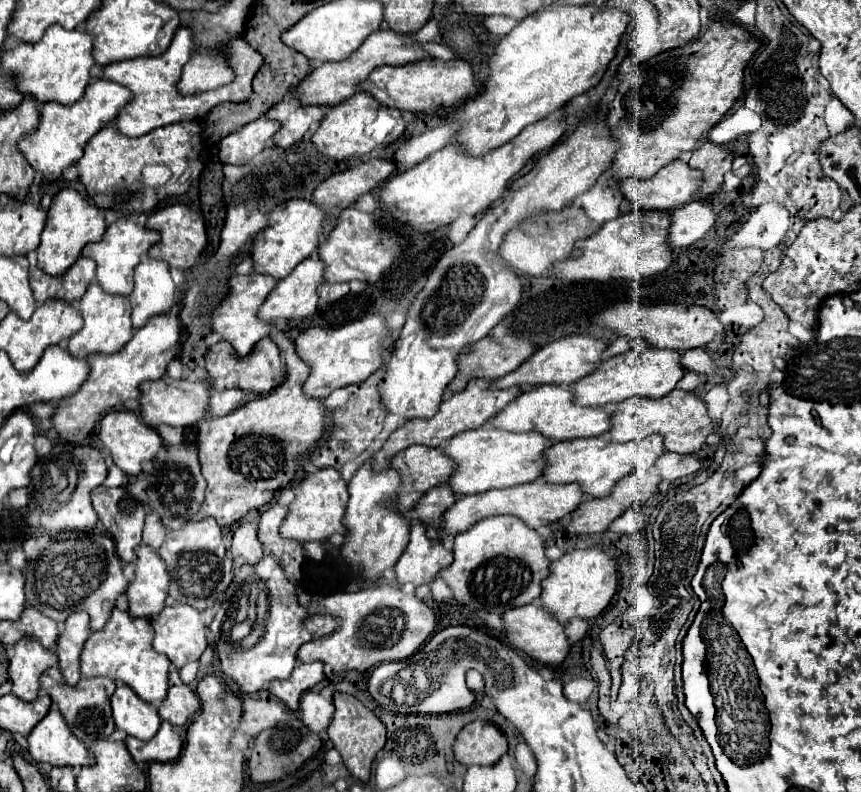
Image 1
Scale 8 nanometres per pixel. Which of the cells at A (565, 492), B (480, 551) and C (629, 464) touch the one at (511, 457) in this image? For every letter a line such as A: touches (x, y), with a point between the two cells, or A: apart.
A: touches (500, 488)
B: apart
C: touches (545, 459)

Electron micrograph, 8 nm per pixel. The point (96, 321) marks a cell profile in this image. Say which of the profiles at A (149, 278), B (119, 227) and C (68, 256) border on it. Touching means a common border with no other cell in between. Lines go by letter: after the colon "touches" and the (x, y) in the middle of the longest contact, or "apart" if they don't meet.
A: touches (131, 312)
B: touches (108, 291)
C: apart

